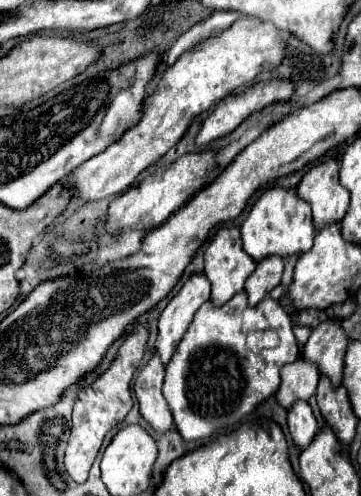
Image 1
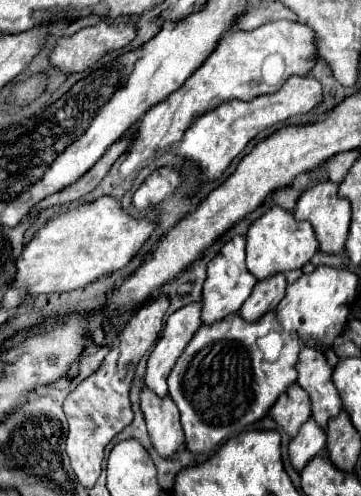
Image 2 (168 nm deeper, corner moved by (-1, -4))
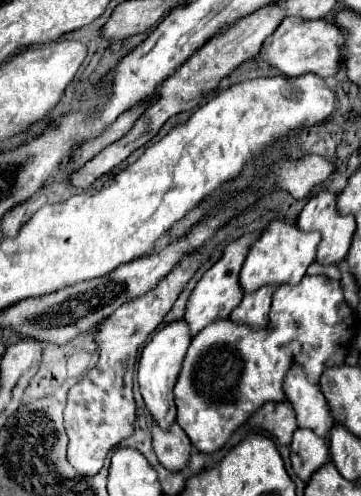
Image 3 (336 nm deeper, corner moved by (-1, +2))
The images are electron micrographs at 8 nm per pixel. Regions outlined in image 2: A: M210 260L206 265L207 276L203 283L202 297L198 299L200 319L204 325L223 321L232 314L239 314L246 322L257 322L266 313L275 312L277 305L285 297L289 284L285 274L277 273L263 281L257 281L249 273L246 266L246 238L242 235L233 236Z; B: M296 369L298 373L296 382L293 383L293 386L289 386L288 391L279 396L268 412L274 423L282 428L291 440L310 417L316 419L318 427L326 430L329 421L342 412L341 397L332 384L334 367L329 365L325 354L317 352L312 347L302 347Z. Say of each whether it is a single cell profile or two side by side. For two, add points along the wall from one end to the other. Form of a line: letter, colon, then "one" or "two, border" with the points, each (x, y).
A: two, border (258, 282), (239, 307), (238, 313)
B: two, border (296, 382), (308, 397), (311, 416)

